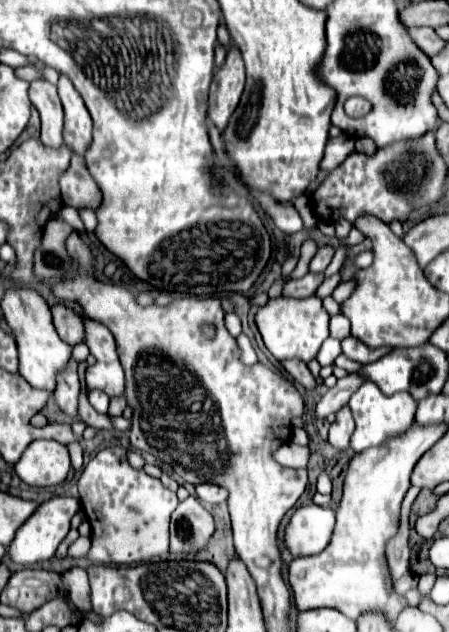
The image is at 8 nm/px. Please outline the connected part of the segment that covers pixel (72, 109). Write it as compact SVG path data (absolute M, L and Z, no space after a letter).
M60 76L58 94L64 106L64 144L84 158L92 140L92 120L88 108L66 76Z

